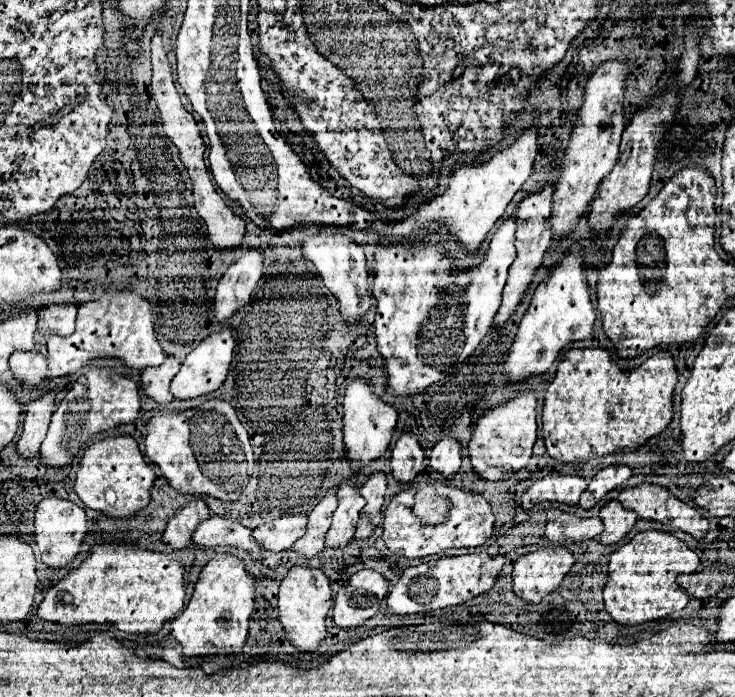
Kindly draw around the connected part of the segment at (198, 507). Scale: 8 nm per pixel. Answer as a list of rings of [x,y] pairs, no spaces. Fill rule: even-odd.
[[[196,498],[194,502],[178,510],[178,514],[168,522],[168,528],[162,534],[162,542],[174,550],[188,548],[192,544],[192,534],[198,528],[200,520],[204,522],[208,520],[208,516],[210,516],[208,506],[204,504],[204,500]]]

